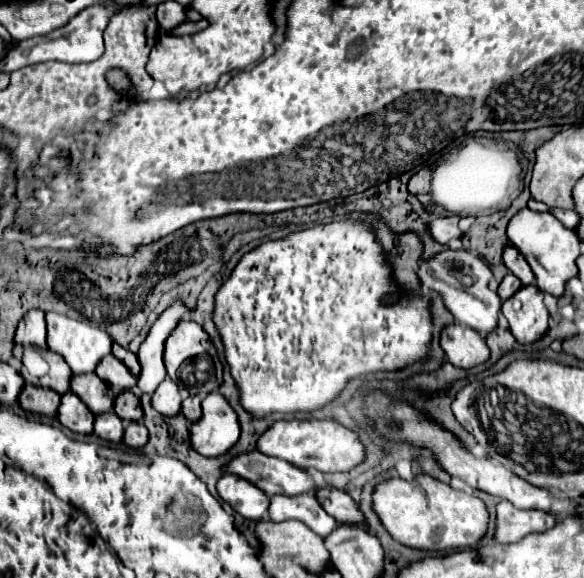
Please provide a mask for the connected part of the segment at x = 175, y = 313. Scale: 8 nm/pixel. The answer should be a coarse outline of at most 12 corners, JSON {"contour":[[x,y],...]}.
{"contour":[[180,297],[156,319],[138,361],[138,389],[152,393],[166,379],[164,341],[186,319]]}

